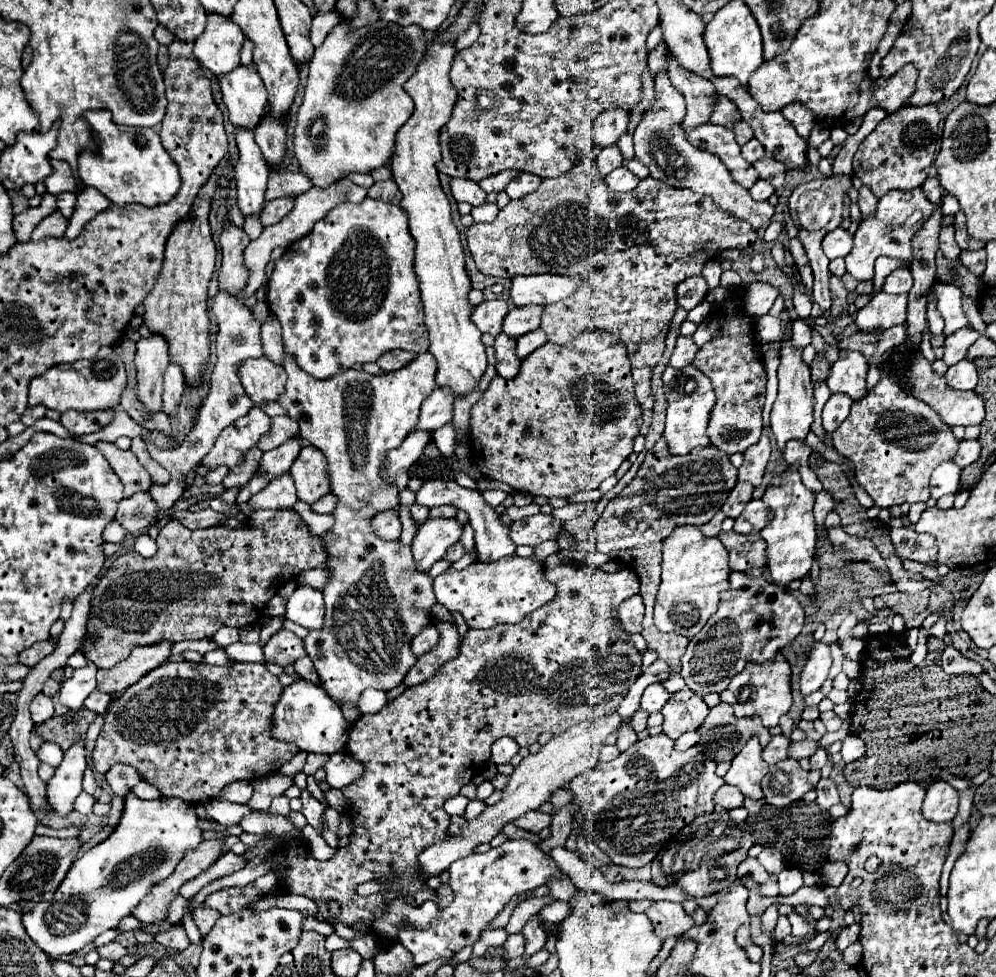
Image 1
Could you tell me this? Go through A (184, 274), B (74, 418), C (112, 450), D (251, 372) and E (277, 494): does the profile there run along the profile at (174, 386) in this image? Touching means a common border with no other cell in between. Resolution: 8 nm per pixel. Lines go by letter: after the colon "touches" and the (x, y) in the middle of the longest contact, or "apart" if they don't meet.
A: touches (181, 370)
B: apart
C: apart
D: apart
E: apart

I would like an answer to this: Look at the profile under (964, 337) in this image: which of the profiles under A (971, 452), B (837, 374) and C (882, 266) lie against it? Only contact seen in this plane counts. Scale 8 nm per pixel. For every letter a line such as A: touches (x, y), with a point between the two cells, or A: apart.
A: apart
B: apart
C: apart

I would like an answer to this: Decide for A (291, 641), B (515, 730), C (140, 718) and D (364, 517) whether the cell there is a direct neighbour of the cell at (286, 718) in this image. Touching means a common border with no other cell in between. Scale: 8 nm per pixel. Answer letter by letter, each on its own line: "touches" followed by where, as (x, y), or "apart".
A: apart
B: touches (347, 737)
C: touches (271, 725)
D: touches (328, 693)

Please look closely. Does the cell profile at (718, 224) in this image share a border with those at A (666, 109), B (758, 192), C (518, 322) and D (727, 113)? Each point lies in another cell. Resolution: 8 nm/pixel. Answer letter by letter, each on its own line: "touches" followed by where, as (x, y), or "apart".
A: touches (705, 195)
B: apart
C: touches (541, 317)
D: apart

